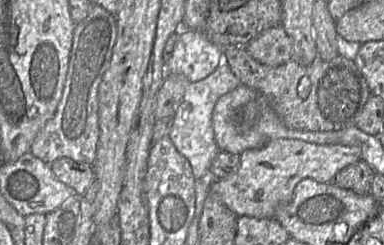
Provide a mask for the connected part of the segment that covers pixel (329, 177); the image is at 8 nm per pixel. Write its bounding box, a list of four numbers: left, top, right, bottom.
[209,139,361,218]

